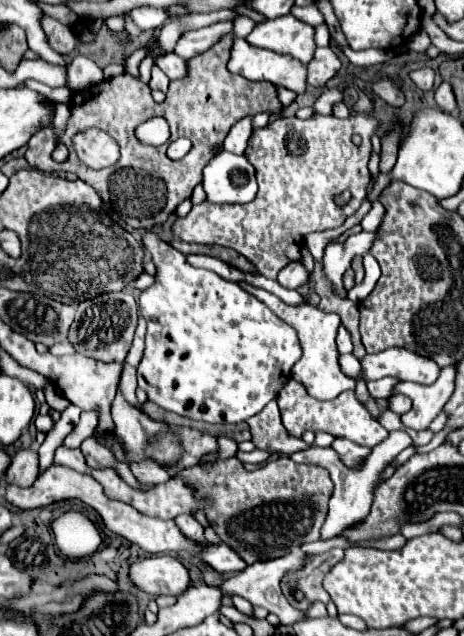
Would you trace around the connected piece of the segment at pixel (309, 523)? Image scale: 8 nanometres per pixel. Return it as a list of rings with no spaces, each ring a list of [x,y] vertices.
[[[284,456],[268,460],[266,466],[254,472],[248,472],[238,458],[224,458],[224,460],[214,460],[210,464],[196,464],[194,468],[186,468],[178,472],[178,476],[194,484],[198,498],[214,500],[206,506],[206,518],[216,530],[216,534],[222,538],[222,542],[234,548],[234,552],[238,552],[242,560],[246,560],[246,564],[254,564],[256,560],[278,558],[276,552],[284,556],[286,552],[290,552],[300,544],[316,542],[320,538],[320,528],[326,520],[328,500],[334,488],[328,470],[308,464],[296,464]]]

